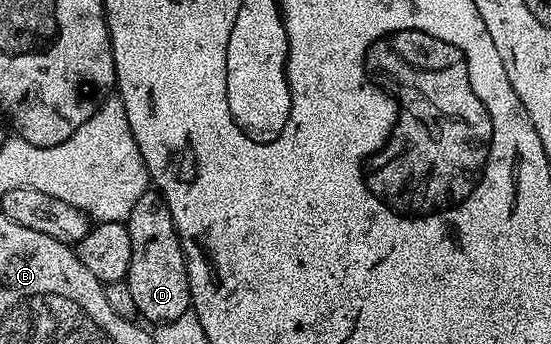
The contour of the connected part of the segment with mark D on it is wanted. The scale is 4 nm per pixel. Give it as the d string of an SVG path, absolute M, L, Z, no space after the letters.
M147 190L132 206L132 214L124 221L128 238L132 238L132 262L128 266L125 283L132 290L132 302L136 302L136 313L143 321L151 320L151 325L166 324L172 318L191 311L190 279L186 269L186 259L182 253L182 243L176 234L172 214L157 191Z

